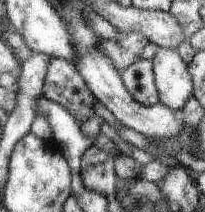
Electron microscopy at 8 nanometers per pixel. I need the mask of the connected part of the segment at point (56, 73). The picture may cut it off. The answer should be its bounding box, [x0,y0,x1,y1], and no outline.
[42,57,97,124]

